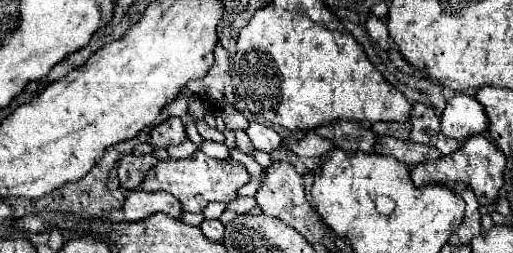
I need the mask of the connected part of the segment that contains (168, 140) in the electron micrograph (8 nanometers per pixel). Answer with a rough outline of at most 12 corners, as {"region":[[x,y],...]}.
{"region":[[169,117],[147,133],[155,149],[187,139],[179,117]]}

